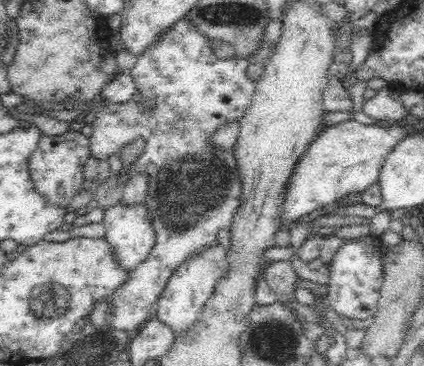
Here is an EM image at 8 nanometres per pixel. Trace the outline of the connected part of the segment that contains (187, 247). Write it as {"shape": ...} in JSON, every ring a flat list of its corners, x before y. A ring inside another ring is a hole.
{"shape":[[179,20,177,23,173,23,169,29,165,29,165,33,147,47,147,51,143,51,143,55,137,56,137,63,131,67,130,77,134,80,136,88,141,91,143,95,142,102,134,104,132,101,125,103,111,102,108,106,103,108,101,111,96,113,95,120,92,122,92,134,88,137,90,141,90,156,99,160,109,160,109,158,116,157,120,158,122,155,122,150,135,139,144,139,145,151,129,165,129,169,126,169,129,174,135,173,144,173,147,180,147,189,144,197,144,206,147,207,147,217,149,218,149,223,153,228,155,234,155,243,147,256,147,259,144,259,135,269,132,269,128,276,123,280,123,283,120,283,113,291,113,295,110,298,110,302,114,303,114,315,112,317,111,326,119,331,127,331,132,334,136,333,140,327,150,319,154,312,156,304,158,303,159,297,163,294,163,291,169,281,169,278,175,269,181,267,189,257,201,253,203,249,209,249,213,245,218,245,219,240,217,236,219,231,227,230,230,231,231,225,233,225,233,219,235,219,235,213,237,213,239,207,241,207,241,181,239,179,239,165,237,159,235,158,235,151,233,148,224,149,223,147,218,147,214,145,211,137,214,137,215,131,219,129,225,122,229,120,239,120,245,115,246,109,251,103,253,98,254,82,250,81,247,77,247,67,249,63,246,59,234,57,232,59,218,59,214,53,214,49,211,46,212,42,209,39,205,38,203,34,193,28,193,25,184,20],[155,101,155,109,153,111,144,111,145,103]]}

